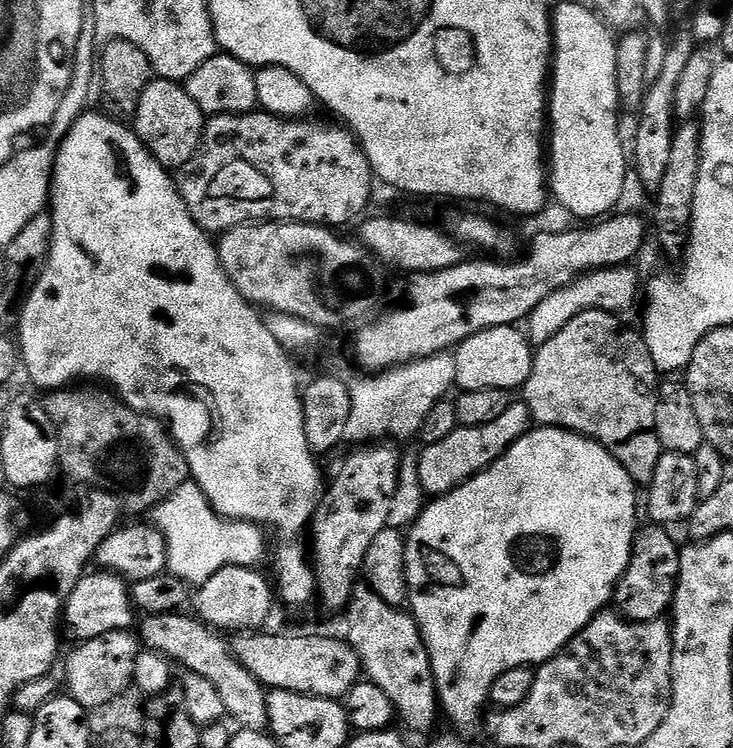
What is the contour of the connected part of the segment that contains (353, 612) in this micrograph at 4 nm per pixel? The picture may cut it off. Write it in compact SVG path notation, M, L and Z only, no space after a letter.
M367 586L354 590L346 609L347 616L346 639L358 654L363 675L394 702L399 723L404 723L412 732L430 731L436 719L441 719L442 709L430 654L415 616L382 602Z

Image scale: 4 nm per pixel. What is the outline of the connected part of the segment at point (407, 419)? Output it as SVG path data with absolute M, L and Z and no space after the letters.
M451 351L436 352L421 360L412 360L408 364L400 364L397 368L389 368L375 374L361 375L361 380L351 381L352 405L350 406L350 422L346 426L346 441L352 446L368 446L373 442L396 442L392 440L408 440L417 435L432 407L449 395L448 391L456 384L456 357Z

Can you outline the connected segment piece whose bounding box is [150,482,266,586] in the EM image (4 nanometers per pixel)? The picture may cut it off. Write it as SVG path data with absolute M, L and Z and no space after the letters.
M194 482L178 486L170 498L152 509L150 520L166 538L167 571L179 580L186 581L189 586L205 584L224 567L255 569L263 560L265 563L265 529L259 524L247 524L245 520L230 520L218 515L204 491Z

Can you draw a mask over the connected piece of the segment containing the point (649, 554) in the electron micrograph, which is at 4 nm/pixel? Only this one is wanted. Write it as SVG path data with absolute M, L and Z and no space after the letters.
M641 527L636 533L632 557L616 584L614 608L626 620L650 622L659 620L671 609L672 599L680 577L681 545L671 536L667 527Z

